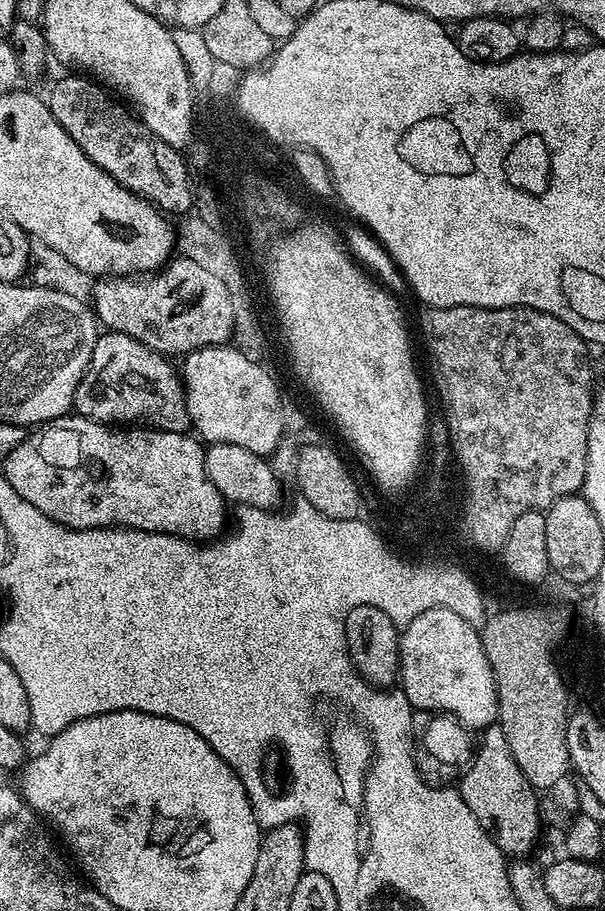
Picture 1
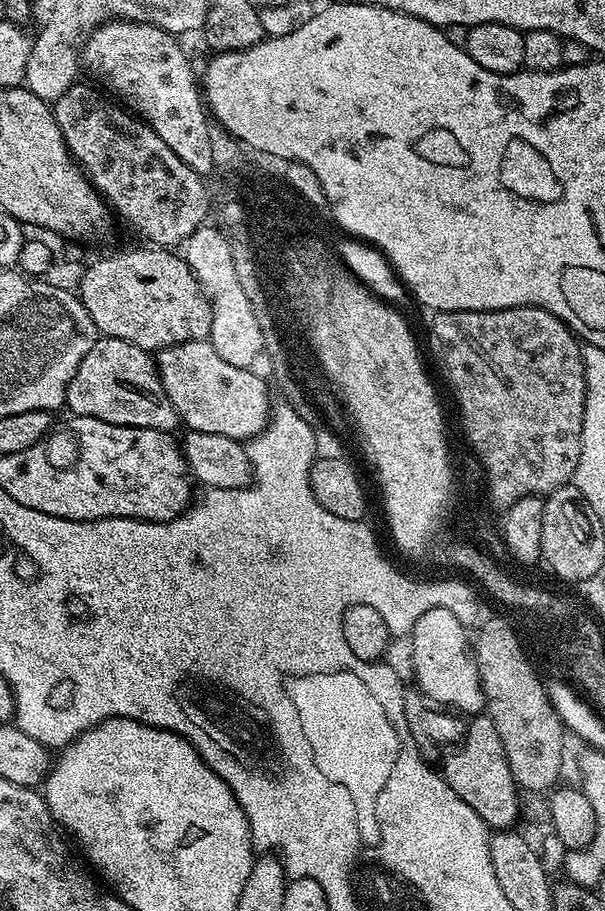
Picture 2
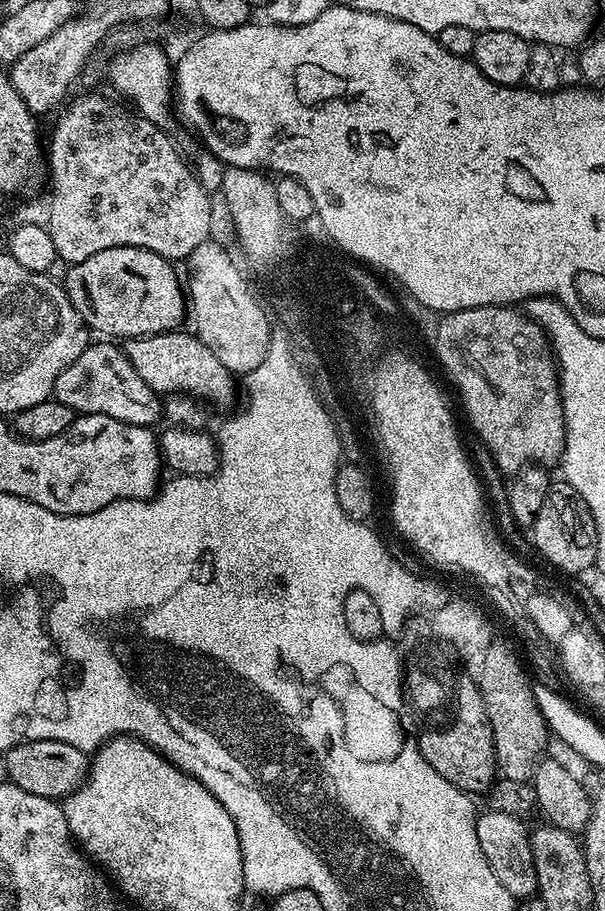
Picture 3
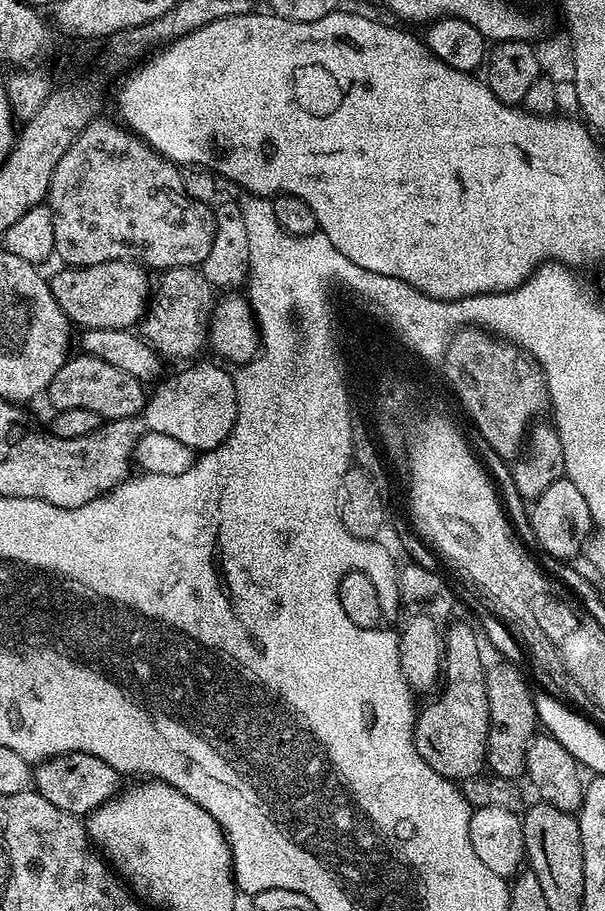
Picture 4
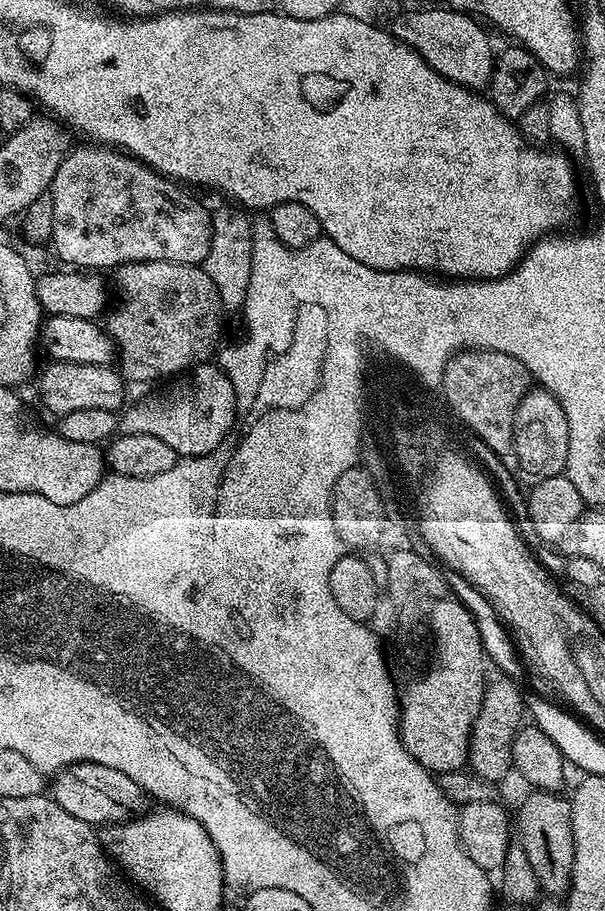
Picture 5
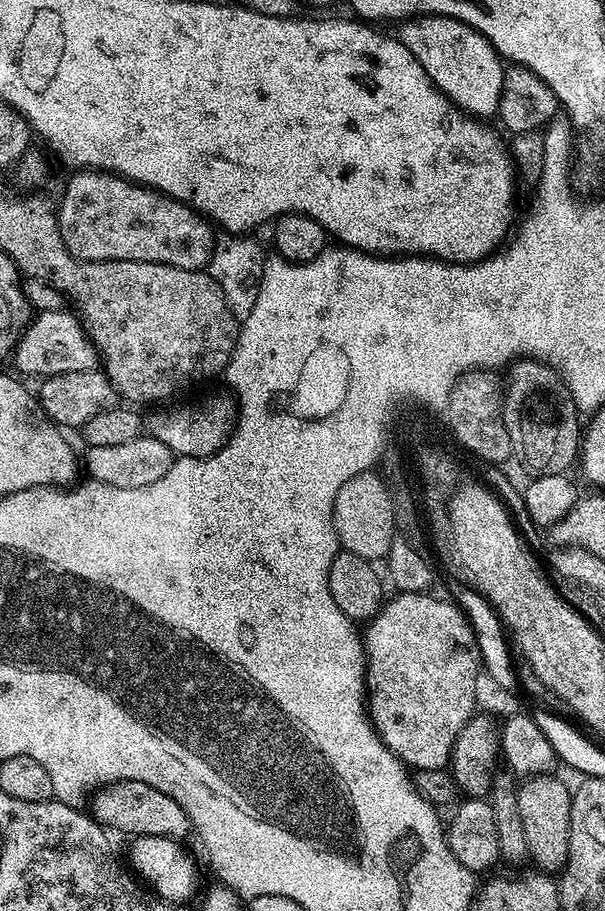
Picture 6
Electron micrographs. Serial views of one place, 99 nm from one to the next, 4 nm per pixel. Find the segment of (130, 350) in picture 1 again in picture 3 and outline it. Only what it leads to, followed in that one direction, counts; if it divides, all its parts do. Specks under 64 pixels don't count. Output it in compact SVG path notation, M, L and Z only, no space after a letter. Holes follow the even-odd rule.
M112 342L100 343L104 344L89 343L88 348L82 350L82 354L78 354L78 358L74 358L74 362L70 362L62 374L58 374L54 399L70 406L77 414L106 414L110 420L121 420L127 424L155 425L155 420L160 420L162 416L161 397L150 386L146 386L146 382L142 382L123 347L116 345L115 348Z

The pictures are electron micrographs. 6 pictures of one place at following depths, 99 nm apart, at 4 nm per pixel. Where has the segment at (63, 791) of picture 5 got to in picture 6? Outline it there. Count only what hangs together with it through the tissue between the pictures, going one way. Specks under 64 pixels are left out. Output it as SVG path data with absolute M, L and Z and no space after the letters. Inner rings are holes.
M123 780L109 785L103 792L105 794L100 800L100 809L94 812L94 816L109 829L132 832L133 837L161 836L177 842L183 841L183 836L193 831L186 810L182 810L182 806L178 806L172 796L162 794L162 790L154 790L154 786L146 786L146 782Z

